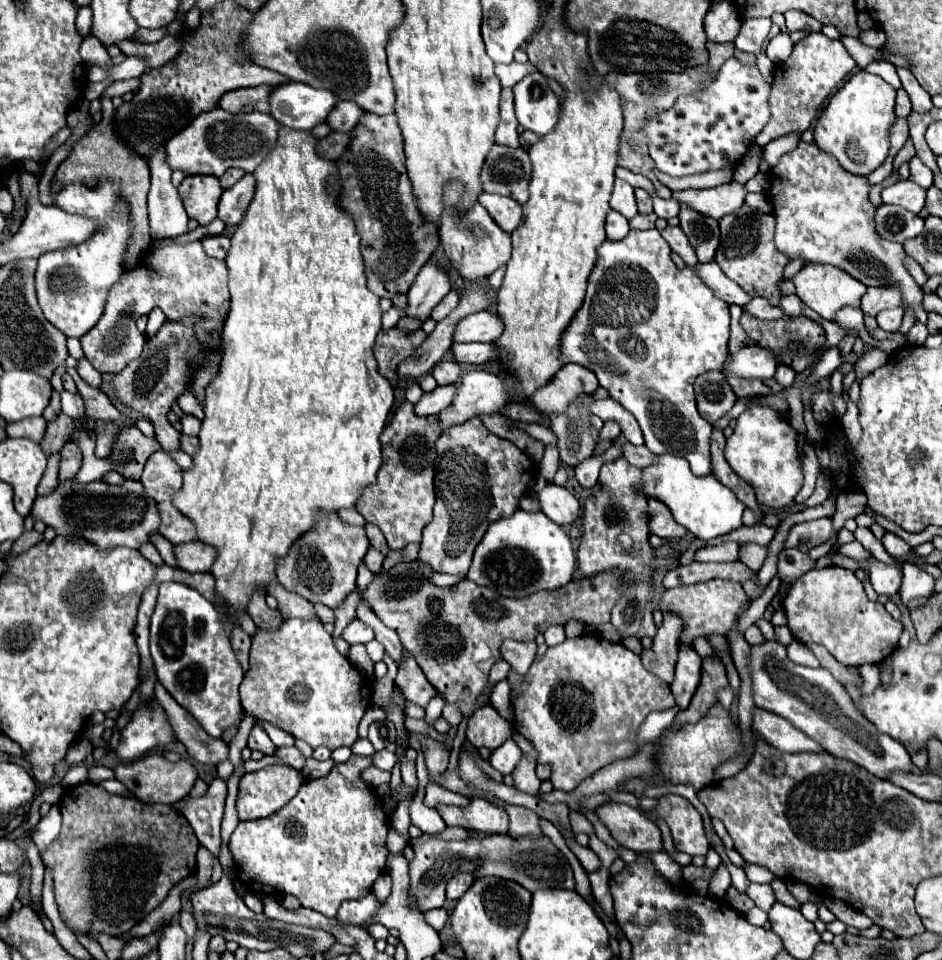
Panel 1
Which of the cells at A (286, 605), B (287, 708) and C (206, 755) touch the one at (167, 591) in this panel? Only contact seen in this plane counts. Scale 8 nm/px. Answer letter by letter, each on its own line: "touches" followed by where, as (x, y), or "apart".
A: apart
B: touches (239, 695)
C: touches (186, 711)

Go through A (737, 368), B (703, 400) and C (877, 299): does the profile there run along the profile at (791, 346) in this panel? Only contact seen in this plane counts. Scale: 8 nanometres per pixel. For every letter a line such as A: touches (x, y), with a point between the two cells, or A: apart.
A: touches (771, 350)
B: apart
C: apart

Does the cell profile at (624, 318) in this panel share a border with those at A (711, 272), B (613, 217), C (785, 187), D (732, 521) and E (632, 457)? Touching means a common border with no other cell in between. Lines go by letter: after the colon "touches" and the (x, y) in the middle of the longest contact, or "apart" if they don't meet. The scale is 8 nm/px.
A: touches (709, 287)
B: touches (618, 239)
C: apart
D: touches (687, 462)
E: touches (649, 449)

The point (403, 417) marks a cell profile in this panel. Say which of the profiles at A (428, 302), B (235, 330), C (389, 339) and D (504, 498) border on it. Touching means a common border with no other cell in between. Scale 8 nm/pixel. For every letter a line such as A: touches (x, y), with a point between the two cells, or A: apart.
A: apart
B: touches (380, 464)
C: apart
D: touches (433, 486)

